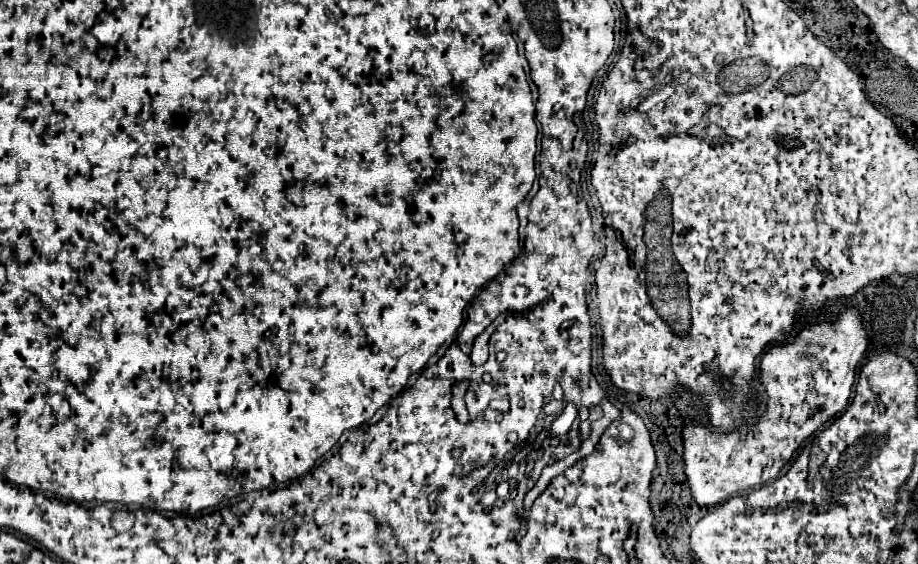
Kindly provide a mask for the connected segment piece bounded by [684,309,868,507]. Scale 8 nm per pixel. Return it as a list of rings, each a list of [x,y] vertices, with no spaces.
[[[848,309],[840,315],[838,323],[818,323],[810,329],[804,329],[796,341],[788,345],[772,347],[762,355],[760,363],[760,379],[766,387],[766,411],[758,417],[758,421],[740,427],[738,431],[714,431],[712,427],[700,425],[694,419],[686,419],[684,423],[684,471],[688,475],[688,485],[692,489],[692,497],[702,507],[718,505],[726,497],[734,493],[744,493],[752,487],[772,483],[782,467],[790,461],[794,451],[812,437],[818,429],[822,429],[830,419],[838,417],[846,411],[848,399],[851,397],[856,367],[866,351],[866,331],[862,327],[862,317],[856,309]]]

